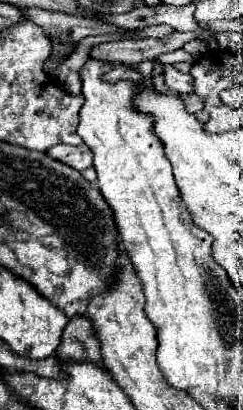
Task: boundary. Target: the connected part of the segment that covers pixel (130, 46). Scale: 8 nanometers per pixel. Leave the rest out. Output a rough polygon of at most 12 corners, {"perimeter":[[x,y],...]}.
{"perimeter":[[193,34],[117,40],[93,46],[91,56],[139,64],[183,48]]}

